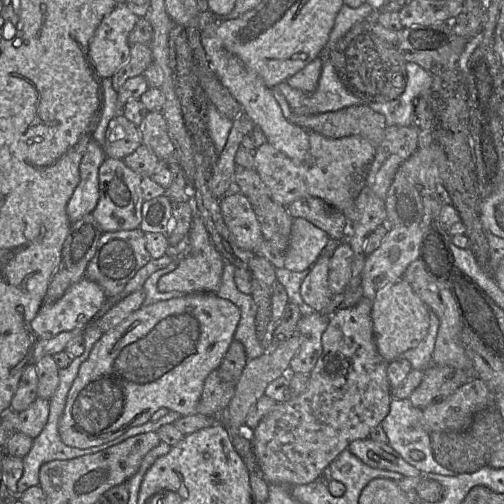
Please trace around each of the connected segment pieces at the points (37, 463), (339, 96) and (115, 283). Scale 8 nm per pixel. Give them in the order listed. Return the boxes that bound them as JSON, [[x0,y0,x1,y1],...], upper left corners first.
[[17,320,125,495],[270,57,364,114],[85,228,151,300]]

